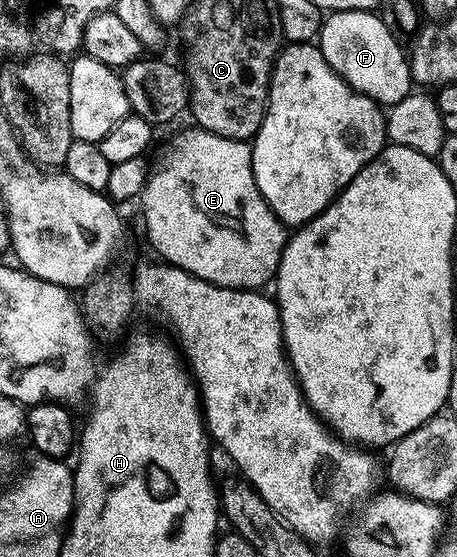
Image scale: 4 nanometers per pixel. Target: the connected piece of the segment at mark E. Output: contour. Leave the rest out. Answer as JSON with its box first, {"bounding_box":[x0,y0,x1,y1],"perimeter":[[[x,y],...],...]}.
{"bounding_box":[142,127,290,291],"perimeter":[[[191,127],[185,133],[180,133],[172,141],[172,146],[164,153],[164,158],[149,172],[142,194],[142,218],[144,217],[144,229],[148,232],[148,241],[152,249],[157,253],[161,262],[169,265],[177,265],[187,273],[193,273],[198,279],[209,281],[222,287],[231,289],[254,289],[257,291],[265,288],[264,284],[275,278],[282,251],[286,247],[290,236],[289,230],[274,215],[274,211],[266,203],[262,191],[258,191],[258,183],[254,179],[254,167],[252,166],[252,146],[248,141],[235,141],[229,137],[223,137],[217,133],[207,133],[205,129]]]}

